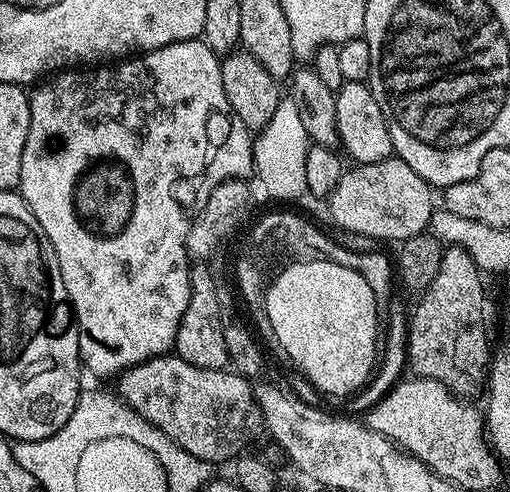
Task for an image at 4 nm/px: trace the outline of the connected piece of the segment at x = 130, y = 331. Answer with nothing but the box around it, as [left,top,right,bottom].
[19,38,255,377]

